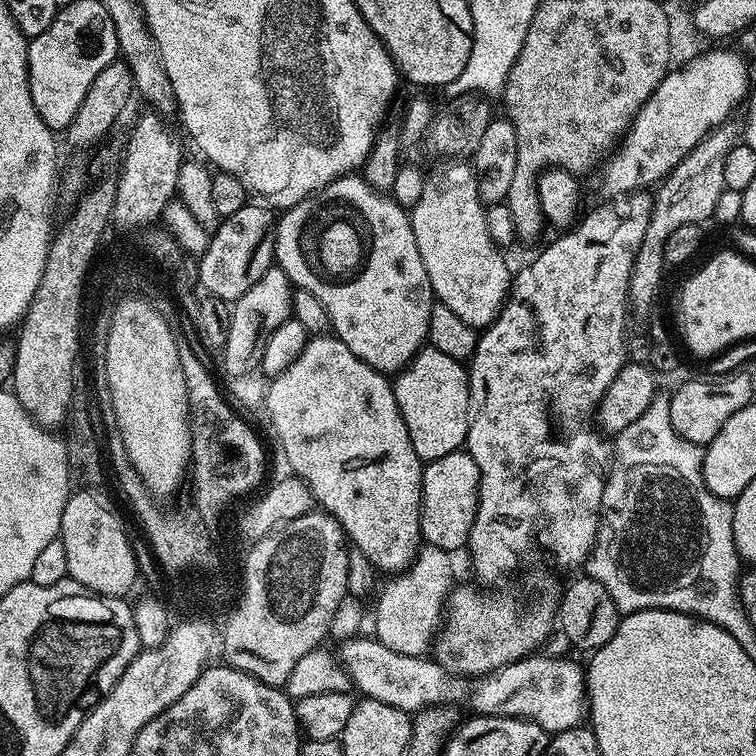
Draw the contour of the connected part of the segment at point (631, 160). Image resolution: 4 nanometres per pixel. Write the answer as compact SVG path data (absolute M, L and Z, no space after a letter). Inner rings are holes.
M724 46L713 48L716 48L713 52L694 57L686 68L669 71L662 78L658 90L654 90L654 94L650 94L648 101L640 107L628 131L603 161L600 184L604 187L605 197L615 198L659 185L679 166L682 158L702 142L702 138L725 123L736 106L745 101L750 92L749 61L736 50L727 52Z

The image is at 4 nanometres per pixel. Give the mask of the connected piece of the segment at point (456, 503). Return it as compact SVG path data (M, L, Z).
M467 450L451 452L437 460L424 464L422 494L420 495L420 534L425 545L441 548L450 554L463 549L470 538L470 530L476 521L476 511L480 501L480 471L474 458Z

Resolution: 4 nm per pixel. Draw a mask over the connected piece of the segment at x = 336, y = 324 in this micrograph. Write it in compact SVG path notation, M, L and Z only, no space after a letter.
M360 174L340 176L334 182L330 182L320 192L313 192L302 202L298 202L293 208L287 209L276 222L276 254L275 263L284 273L290 277L296 288L305 288L326 306L328 323L337 340L342 341L349 350L362 362L366 362L371 368L377 368L385 374L399 373L406 368L408 363L416 357L417 352L425 347L428 338L428 323L430 322L430 310L434 303L430 278L426 278L426 266L422 266L422 254L418 254L418 242L414 242L414 230L412 229L412 217L391 195L385 194L381 189L369 184Z

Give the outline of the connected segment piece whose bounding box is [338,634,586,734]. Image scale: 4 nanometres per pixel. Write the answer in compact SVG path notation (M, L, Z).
M361 634L359 636L353 636L351 639L345 639L343 643L340 644L340 654L338 652L338 660L340 664L343 665L344 671L348 673L348 677L352 679L352 688L359 694L361 697L367 698L369 700L377 700L378 702L386 702L386 706L394 706L395 708L401 708L402 711L409 714L415 714L418 712L423 712L437 706L448 706L444 704L452 704L455 700L464 700L468 696L468 704L473 709L471 710L475 715L478 716L517 716L519 720L532 720L538 726L542 726L542 730L549 734L555 734L561 732L562 730L570 730L571 728L577 727L581 723L580 719L585 719L586 716L586 672L583 667L580 668L578 665L572 661L572 658L565 658L559 660L558 658L546 658L542 654L533 654L522 660L515 660L512 664L505 664L504 667L498 669L497 672L490 672L486 676L477 676L475 679L469 683L465 677L448 671L443 664L440 663L439 659L432 658L428 660L427 655L423 656L411 656L410 654L398 654L394 650L390 650L390 646L382 646L382 642L375 638L369 638L367 640L367 635Z

